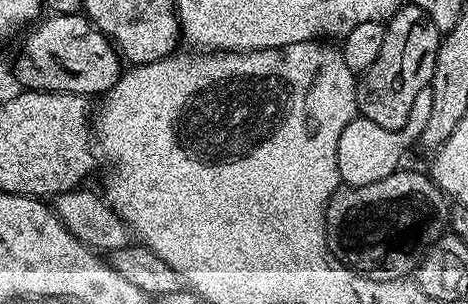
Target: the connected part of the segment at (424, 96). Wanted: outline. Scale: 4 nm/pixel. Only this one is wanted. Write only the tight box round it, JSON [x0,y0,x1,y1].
[336,90,432,187]

